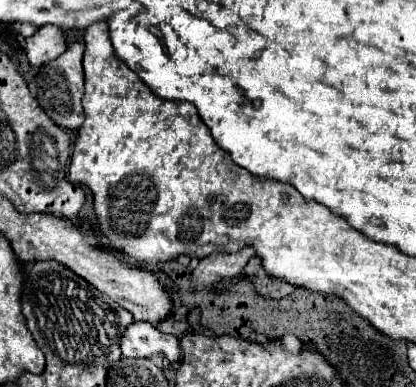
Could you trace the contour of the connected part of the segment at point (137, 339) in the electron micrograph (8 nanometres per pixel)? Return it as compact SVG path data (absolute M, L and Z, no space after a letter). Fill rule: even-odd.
M132 322L120 338L120 350L124 358L148 358L162 352L170 362L176 362L182 356L178 338L158 332L156 326L148 322Z

